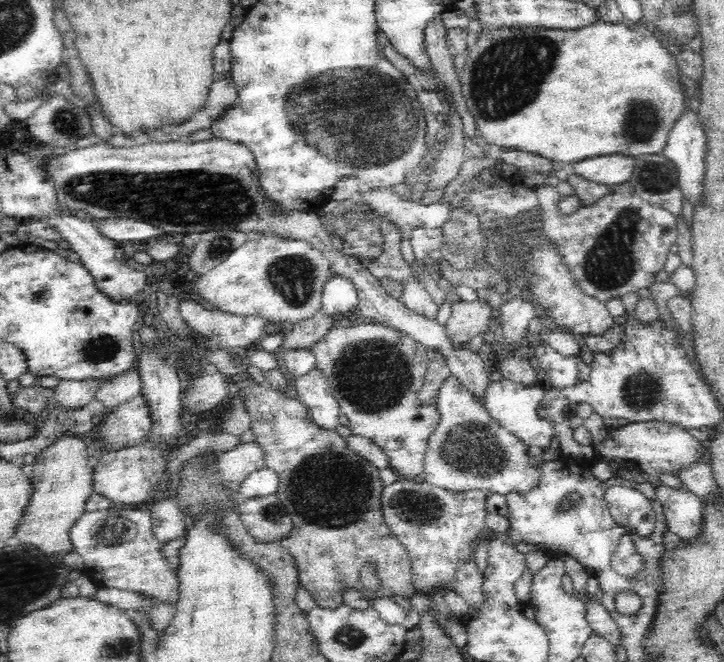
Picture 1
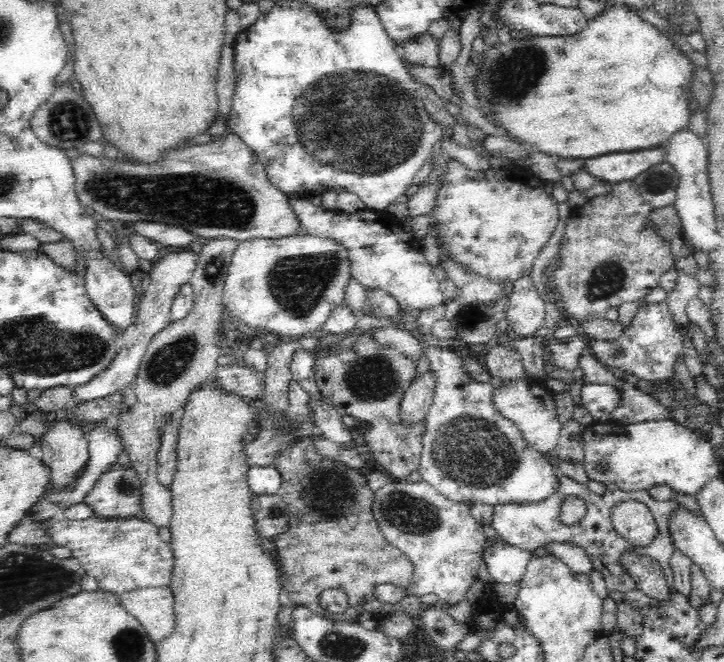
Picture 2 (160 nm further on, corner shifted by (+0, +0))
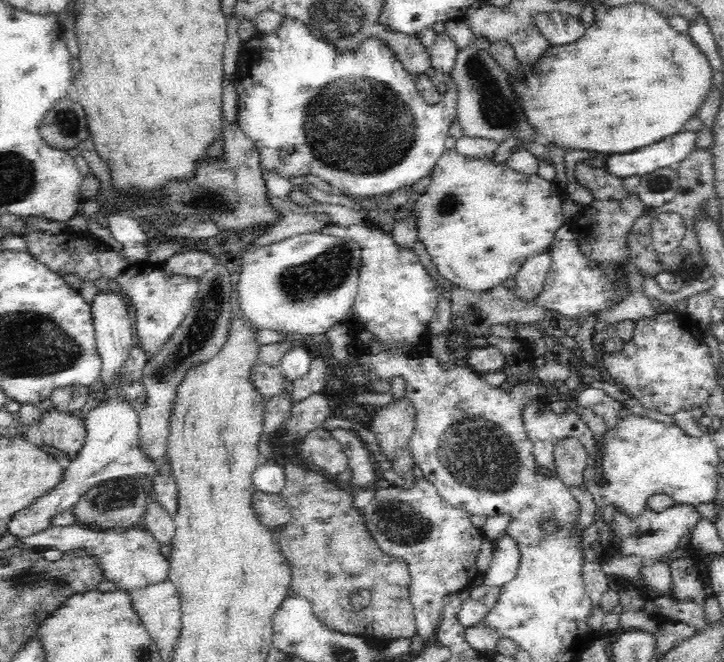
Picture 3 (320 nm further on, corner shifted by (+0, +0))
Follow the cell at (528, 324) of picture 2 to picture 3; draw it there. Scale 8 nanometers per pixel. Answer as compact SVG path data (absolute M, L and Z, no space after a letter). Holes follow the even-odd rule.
M542 253L528 258L516 273L514 294L522 302L536 302L542 292L548 269L551 267L551 256Z

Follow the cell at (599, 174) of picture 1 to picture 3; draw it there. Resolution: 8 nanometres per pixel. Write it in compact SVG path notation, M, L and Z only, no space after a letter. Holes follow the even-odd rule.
M683 130L651 146L624 154L612 154L606 158L606 164L602 169L618 178L644 176L676 162L681 163L696 150L696 138L694 132Z

